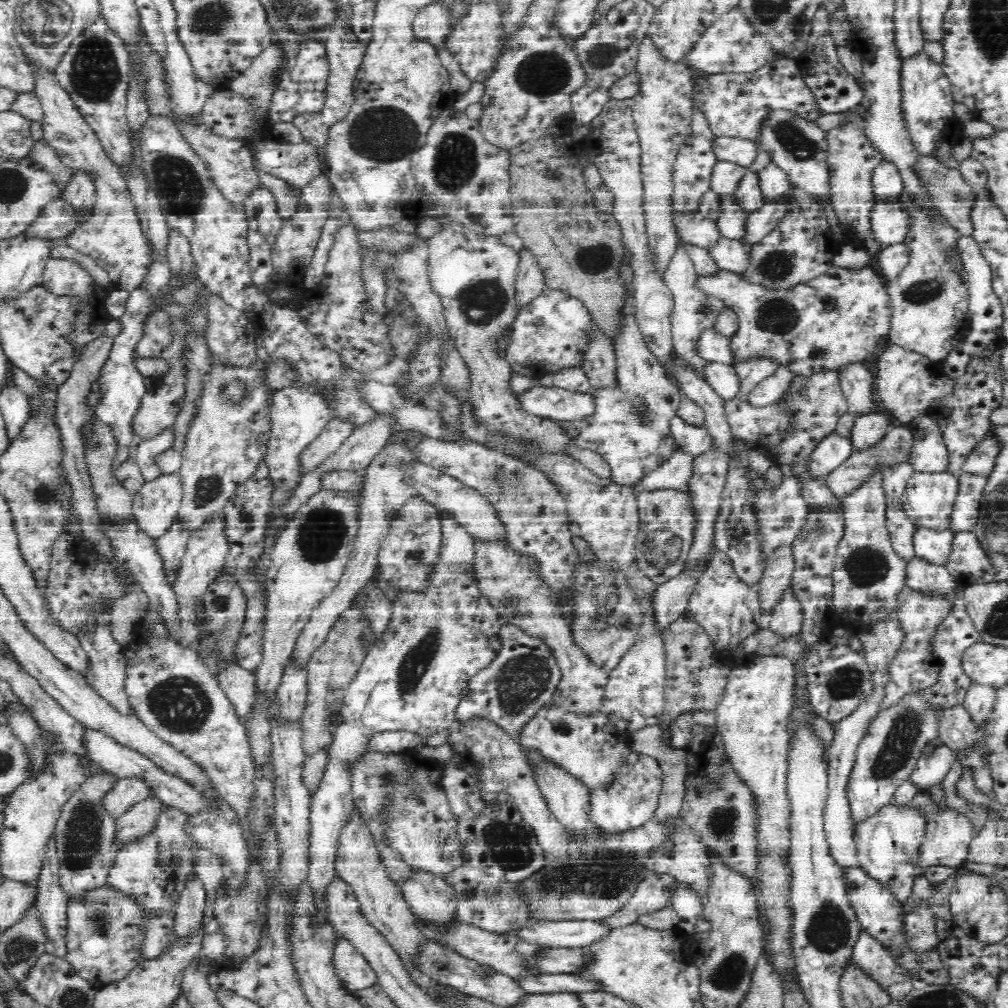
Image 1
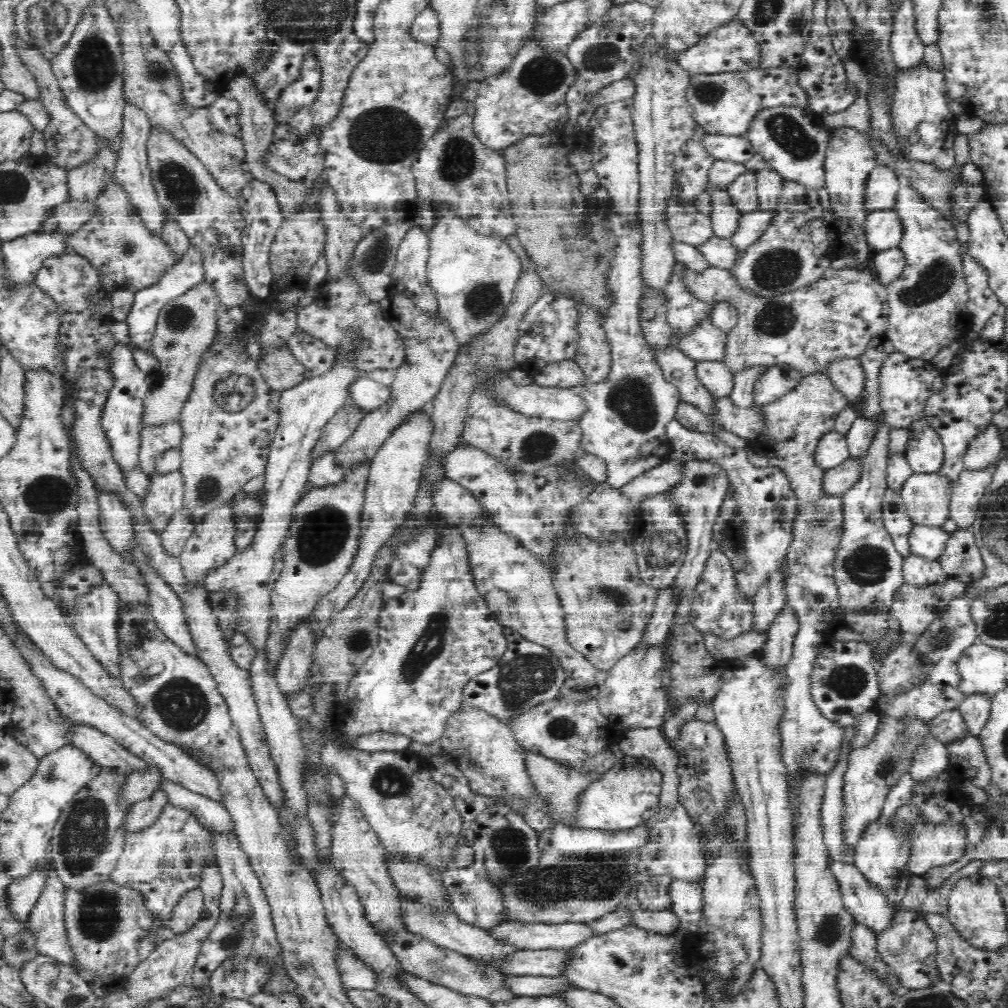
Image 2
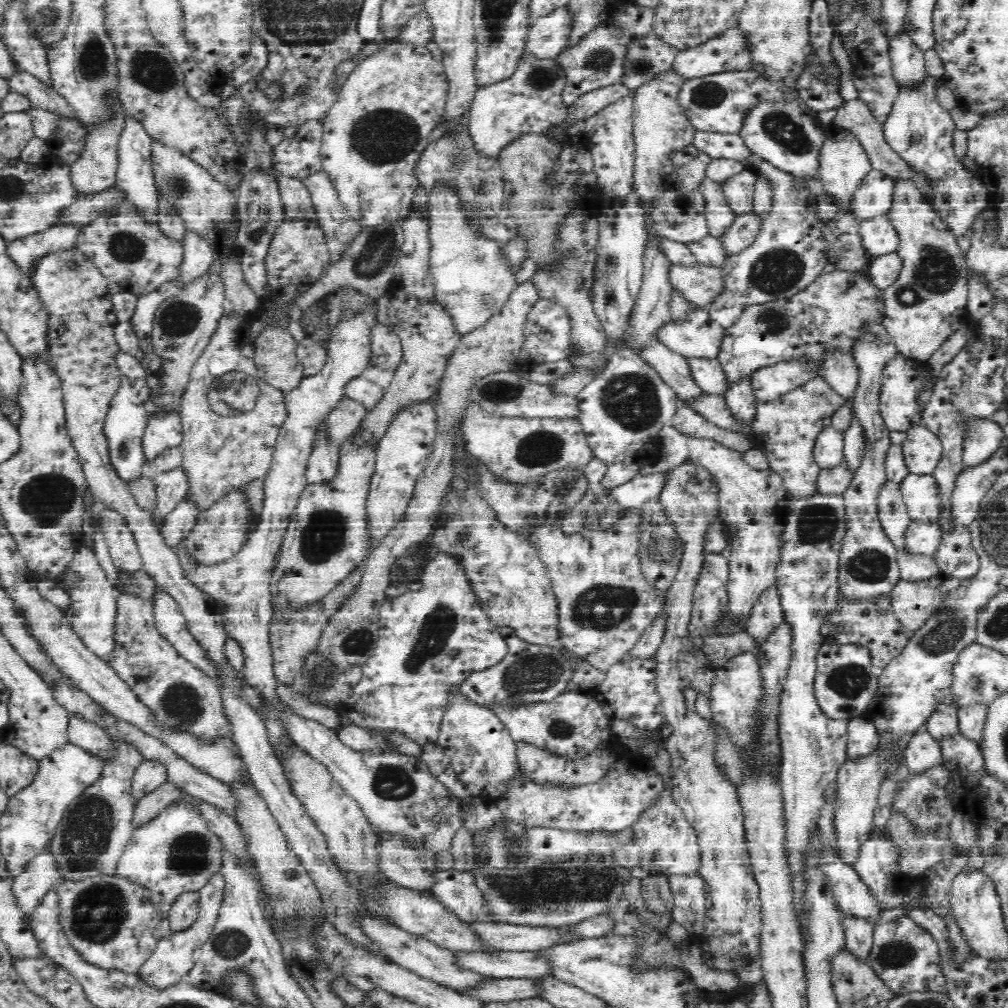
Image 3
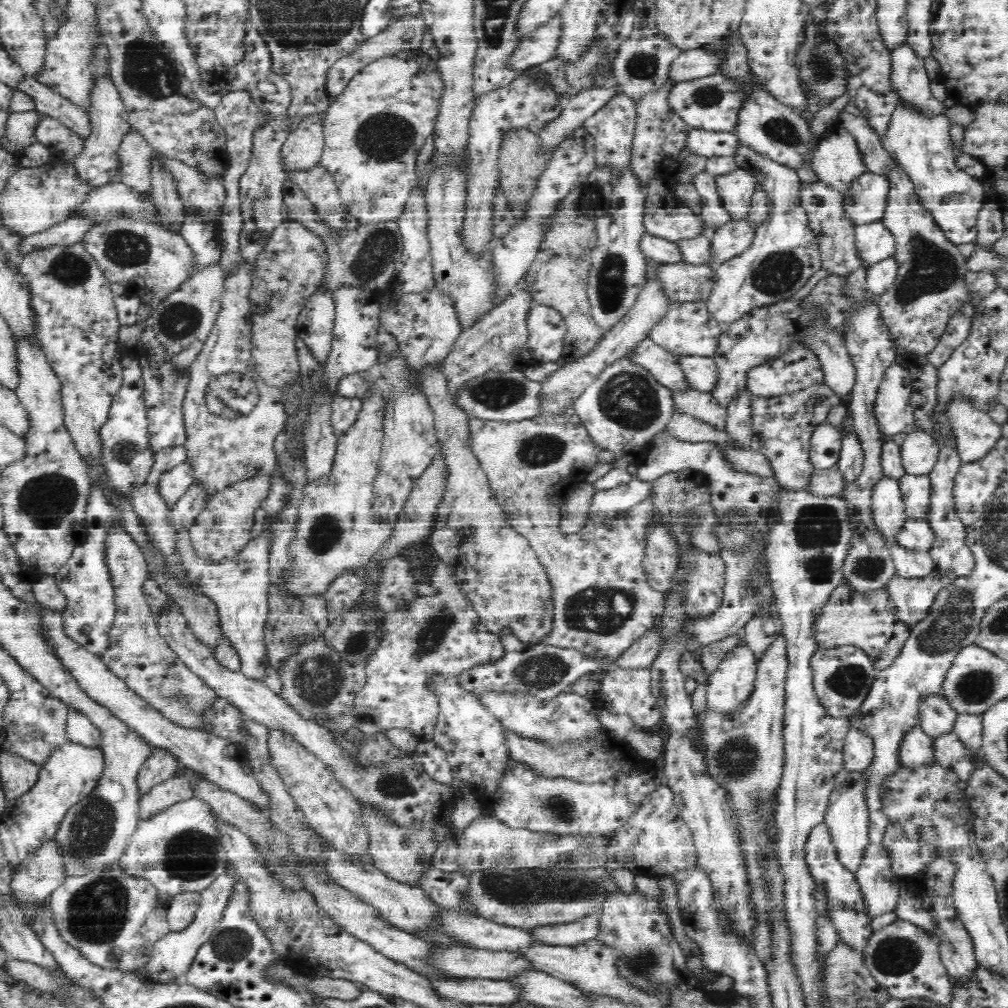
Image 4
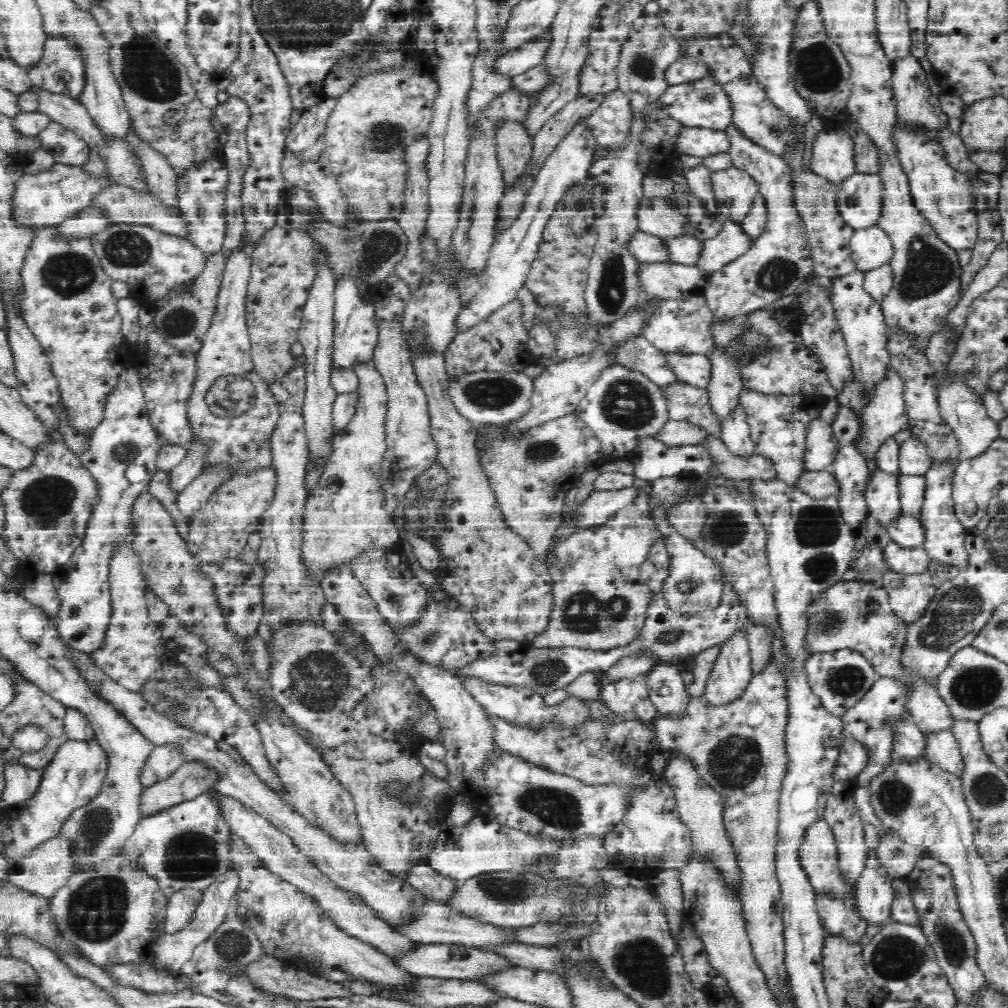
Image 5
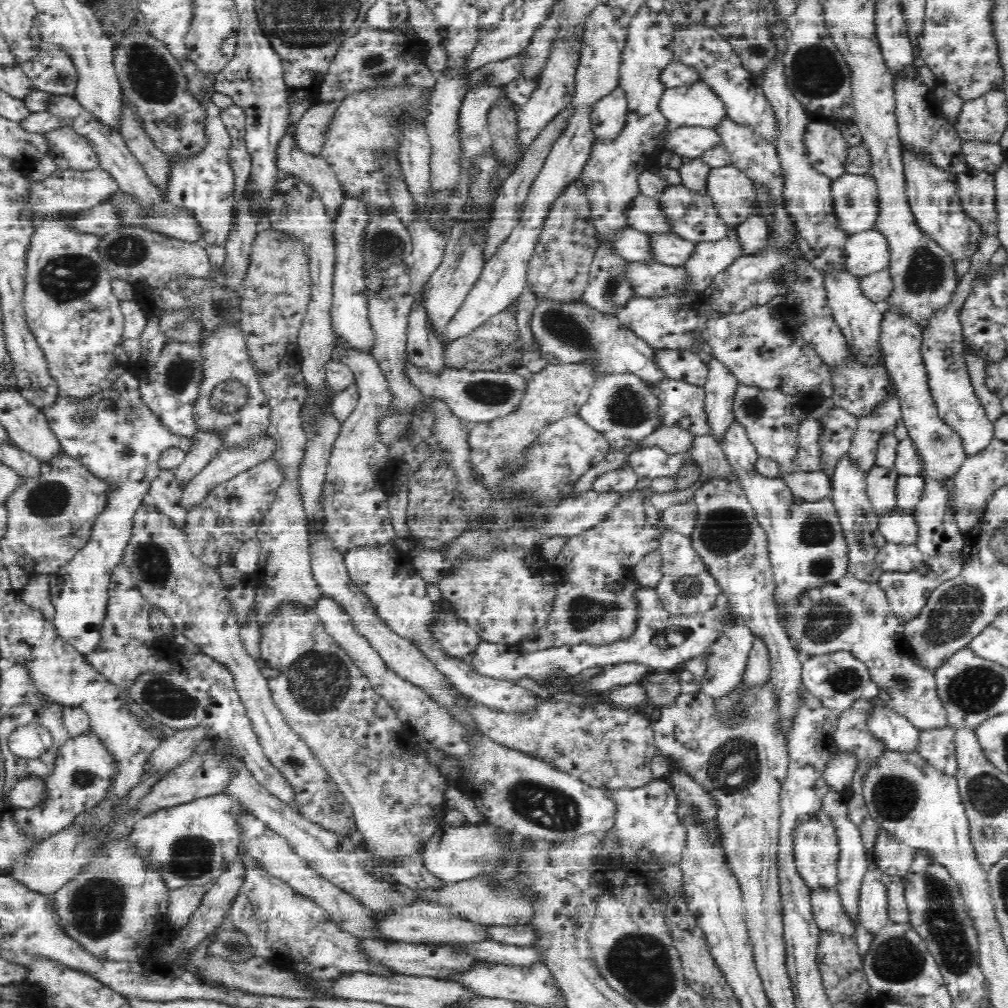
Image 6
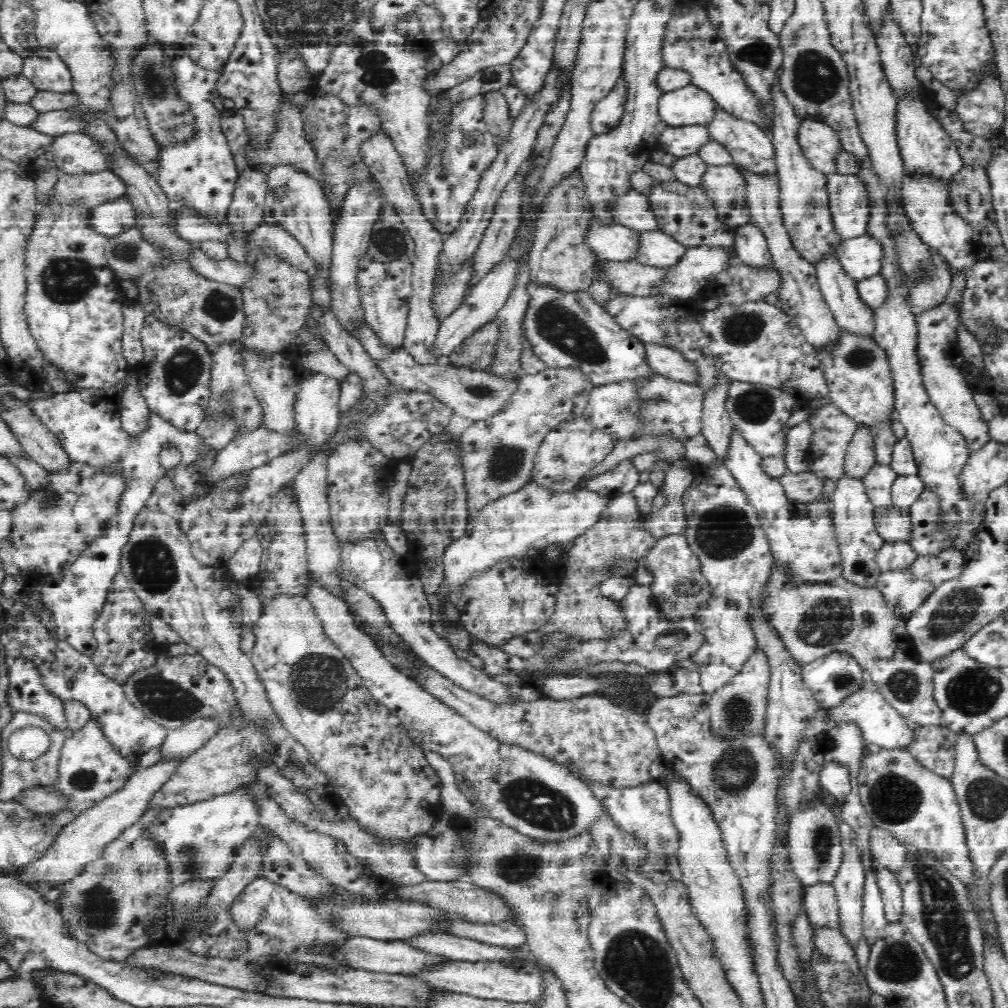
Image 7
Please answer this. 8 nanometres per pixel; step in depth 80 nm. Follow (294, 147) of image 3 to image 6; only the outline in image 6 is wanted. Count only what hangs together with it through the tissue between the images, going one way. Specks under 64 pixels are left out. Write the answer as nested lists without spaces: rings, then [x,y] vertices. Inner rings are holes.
[[[338,100],[318,101],[306,107],[303,116],[294,124],[291,135],[296,149],[314,157],[323,151],[329,122],[338,108]]]

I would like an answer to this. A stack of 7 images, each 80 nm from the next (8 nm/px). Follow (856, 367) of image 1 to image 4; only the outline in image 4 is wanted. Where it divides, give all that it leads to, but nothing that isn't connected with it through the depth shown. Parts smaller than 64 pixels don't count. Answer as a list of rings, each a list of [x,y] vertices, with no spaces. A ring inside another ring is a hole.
[[[826,329],[812,331],[809,336],[809,345],[821,364],[824,382],[840,397],[847,399],[854,388],[857,370],[845,341],[838,333]]]

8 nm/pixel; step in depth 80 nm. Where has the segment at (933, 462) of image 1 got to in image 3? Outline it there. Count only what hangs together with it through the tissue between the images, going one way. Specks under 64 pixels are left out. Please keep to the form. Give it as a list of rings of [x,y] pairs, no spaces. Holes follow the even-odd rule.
[[[923,423],[912,426],[907,430],[907,439],[902,444],[906,465],[913,474],[933,474],[938,468],[943,455],[943,444],[941,440]]]

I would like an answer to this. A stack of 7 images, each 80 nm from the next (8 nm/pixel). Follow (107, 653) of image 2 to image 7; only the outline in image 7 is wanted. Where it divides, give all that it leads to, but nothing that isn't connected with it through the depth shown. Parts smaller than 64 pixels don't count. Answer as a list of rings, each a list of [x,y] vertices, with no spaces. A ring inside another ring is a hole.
[[[130,372],[123,373],[120,382],[108,388],[58,392],[51,399],[32,403],[34,412],[58,437],[72,461],[80,461],[108,476],[121,476],[125,481],[124,489],[117,500],[117,508],[113,516],[101,525],[101,534],[60,573],[42,577],[44,604],[54,613],[55,636],[70,643],[86,656],[92,654],[97,646],[95,624],[101,618],[104,604],[107,604],[114,576],[121,570],[122,554],[129,542],[137,513],[146,507],[156,480],[168,473],[160,465],[160,453],[168,447],[176,447],[182,453],[182,462],[176,467],[177,473],[172,482],[176,490],[182,490],[185,499],[203,493],[199,480],[212,465],[214,458],[212,455],[204,461],[204,466],[196,466],[197,449],[200,448],[200,439],[196,438],[196,433],[176,430],[152,410],[145,414],[140,432],[128,432],[123,427],[122,414],[123,396],[132,384],[131,376]]]

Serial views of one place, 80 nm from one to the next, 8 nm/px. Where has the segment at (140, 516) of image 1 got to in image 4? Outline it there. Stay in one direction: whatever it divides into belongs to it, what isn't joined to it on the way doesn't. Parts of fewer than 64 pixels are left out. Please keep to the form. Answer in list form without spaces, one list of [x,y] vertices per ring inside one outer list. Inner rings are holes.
[[[184,463],[164,472],[156,486],[162,501],[170,511],[194,484],[191,467]]]

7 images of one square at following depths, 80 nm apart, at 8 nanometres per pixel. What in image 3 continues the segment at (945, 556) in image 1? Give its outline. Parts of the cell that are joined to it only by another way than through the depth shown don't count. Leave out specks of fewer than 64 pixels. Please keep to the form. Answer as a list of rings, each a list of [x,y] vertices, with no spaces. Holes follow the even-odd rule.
[[[914,521],[906,535],[908,553],[933,557],[944,542],[944,533],[936,523],[917,523]]]

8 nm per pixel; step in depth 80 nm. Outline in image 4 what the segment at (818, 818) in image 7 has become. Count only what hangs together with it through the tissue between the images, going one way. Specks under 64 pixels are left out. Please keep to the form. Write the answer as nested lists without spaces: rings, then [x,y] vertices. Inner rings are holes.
[[[824,823],[816,825],[806,843],[807,863],[812,878],[818,884],[823,884],[828,893],[829,902],[846,910],[856,911],[858,914],[868,914],[867,900],[864,898],[863,889],[856,878],[855,872],[846,868],[838,860],[836,847],[832,844],[829,828]]]

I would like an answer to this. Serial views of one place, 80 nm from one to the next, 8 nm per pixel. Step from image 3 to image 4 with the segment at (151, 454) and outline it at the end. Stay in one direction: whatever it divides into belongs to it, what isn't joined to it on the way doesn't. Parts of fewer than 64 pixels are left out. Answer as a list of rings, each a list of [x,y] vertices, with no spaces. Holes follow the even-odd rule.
[[[146,327],[140,335],[138,346],[136,346],[133,354],[143,368],[144,381],[144,400],[147,408],[147,431],[148,431],[148,452],[154,454],[165,448],[176,445],[183,445],[186,440],[182,414],[182,400],[186,392],[186,384],[188,382],[188,374],[183,379],[178,375],[174,375],[172,365],[166,358],[164,349],[158,345],[154,331],[150,327]]]

